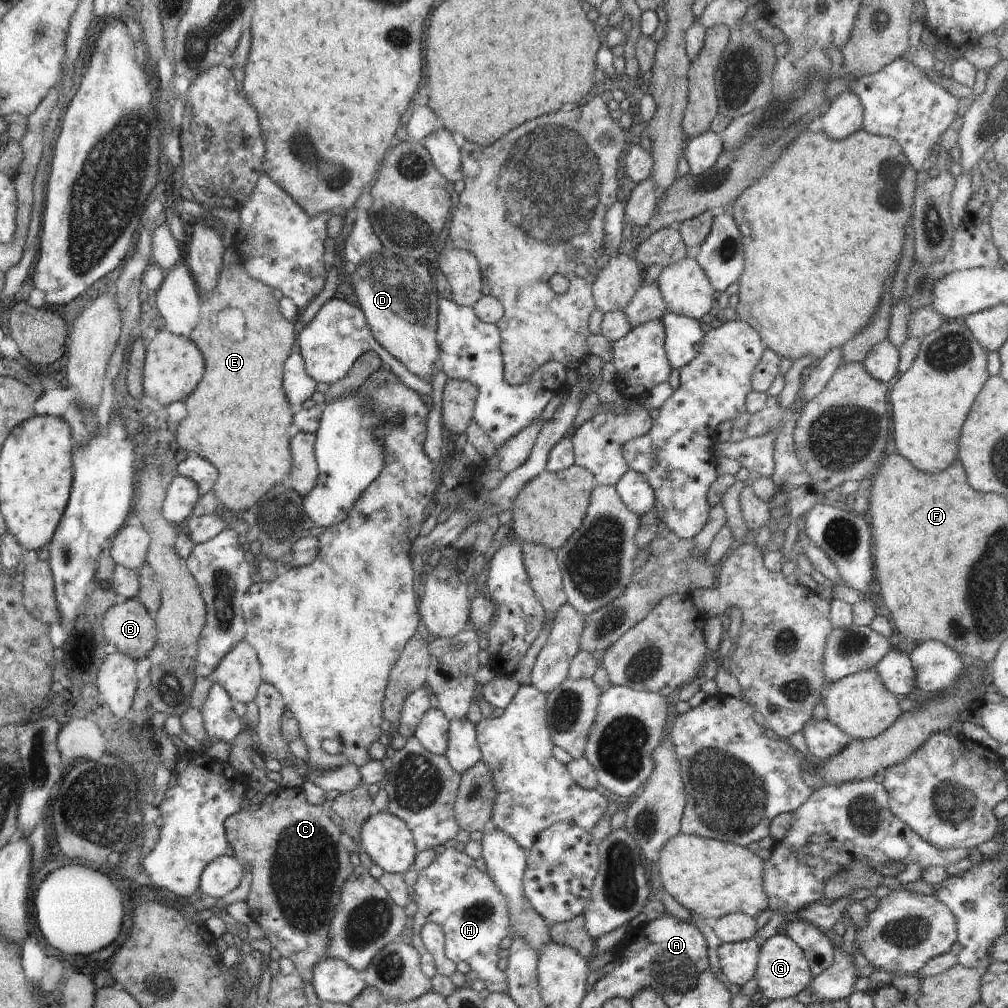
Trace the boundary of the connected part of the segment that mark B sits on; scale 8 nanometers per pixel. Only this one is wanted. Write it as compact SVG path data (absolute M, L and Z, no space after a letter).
M136 598L126 599L121 604L107 608L101 623L104 636L110 643L117 646L118 651L122 651L134 660L141 658L144 662L148 662L149 650L155 646L158 631L155 620L150 617L146 607Z

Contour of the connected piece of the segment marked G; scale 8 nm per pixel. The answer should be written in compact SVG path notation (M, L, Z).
M775 934L760 947L754 979L758 982L758 992L769 1001L795 997L811 984L813 976L803 950L788 936Z

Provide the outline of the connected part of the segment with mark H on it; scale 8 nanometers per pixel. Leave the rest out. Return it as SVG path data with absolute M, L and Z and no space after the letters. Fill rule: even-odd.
M450 848L419 871L418 880L411 888L412 900L418 907L412 920L411 945L420 953L421 969L425 975L428 978L436 976L434 956L423 943L420 931L427 922L439 924L445 934L445 955L456 964L469 964L491 993L506 993L509 989L507 974L498 967L498 949L500 942L512 932L508 901L492 877L478 870L474 861L466 853Z

